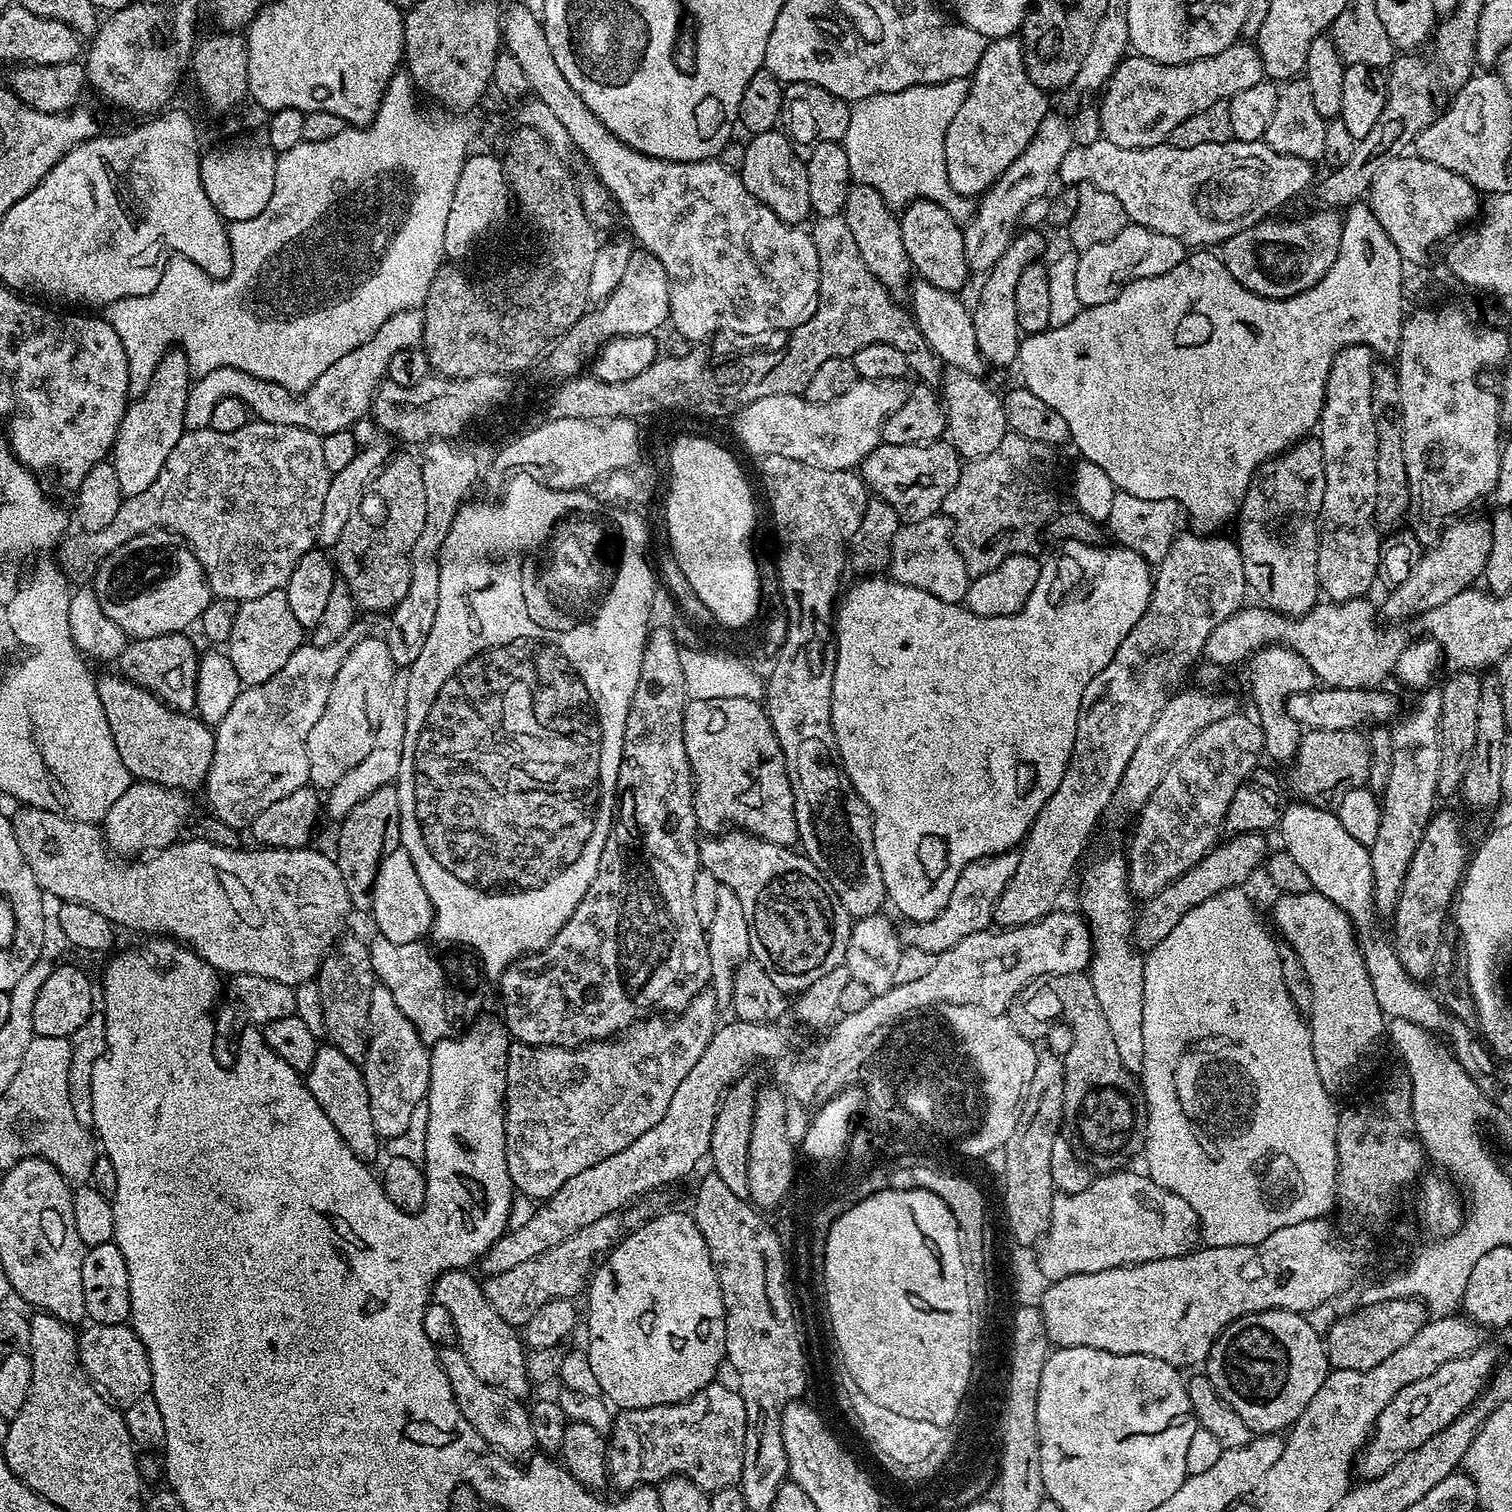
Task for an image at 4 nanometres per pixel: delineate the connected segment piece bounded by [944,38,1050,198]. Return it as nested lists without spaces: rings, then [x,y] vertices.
[[[1019,39],[994,40],[970,77],[968,93],[946,130],[944,153],[950,186],[965,198],[979,197],[1026,150],[1042,118],[1050,110],[1049,93],[1034,86],[1026,74]]]

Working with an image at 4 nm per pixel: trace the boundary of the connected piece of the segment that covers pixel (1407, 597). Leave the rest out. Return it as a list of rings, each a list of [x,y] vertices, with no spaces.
[[[1480,516],[1470,517],[1453,519],[1444,526],[1440,534],[1442,536],[1438,536],[1435,543],[1430,546],[1433,547],[1421,555],[1413,573],[1406,581],[1387,593],[1383,606],[1380,606],[1383,617],[1385,614],[1392,619],[1389,621],[1404,622],[1400,620],[1424,615],[1435,607],[1442,606],[1443,602],[1448,602],[1457,594],[1467,591],[1473,585],[1471,583],[1483,575],[1490,554],[1492,524],[1490,520],[1488,522]]]

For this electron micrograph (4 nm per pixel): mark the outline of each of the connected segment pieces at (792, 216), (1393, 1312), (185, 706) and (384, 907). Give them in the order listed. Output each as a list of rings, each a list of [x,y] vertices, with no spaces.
[[[773,130],[770,132],[758,132],[751,137],[752,141],[744,144],[746,150],[746,162],[742,162],[742,166],[738,170],[740,181],[746,186],[746,190],[750,190],[750,194],[758,202],[762,202],[770,210],[774,210],[774,214],[778,214],[778,218],[784,224],[803,225],[807,216],[813,215],[810,206],[810,182],[806,182],[807,163],[799,156],[797,145],[793,144],[791,139],[783,131]]]
[[[1373,1299],[1373,1304],[1336,1320],[1326,1332],[1326,1347],[1329,1365],[1335,1370],[1370,1370],[1378,1366],[1378,1362],[1386,1362],[1390,1354],[1394,1354],[1426,1322],[1424,1305],[1418,1300],[1381,1300]]]
[[[172,632],[168,636],[133,639],[124,647],[118,667],[119,675],[125,680],[154,693],[175,712],[196,712],[196,683],[200,677],[200,656],[188,634]]]
[[[399,847],[388,853],[380,864],[380,873],[372,888],[370,913],[376,919],[375,931],[395,944],[420,942],[432,931],[432,903],[414,870],[414,862],[406,849]]]

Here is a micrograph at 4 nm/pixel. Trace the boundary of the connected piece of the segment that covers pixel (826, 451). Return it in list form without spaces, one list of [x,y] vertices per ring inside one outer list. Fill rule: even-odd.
[[[857,379],[854,386],[850,386],[850,390],[846,390],[846,394],[842,394],[842,398],[834,398],[834,402],[826,402],[825,404],[815,404],[809,400],[805,400],[803,395],[791,396],[790,394],[774,394],[766,398],[758,398],[754,402],[744,405],[735,413],[736,419],[736,436],[740,439],[740,444],[748,452],[753,452],[756,458],[766,456],[789,456],[798,462],[806,462],[810,466],[822,466],[826,470],[842,470],[843,468],[852,470],[862,463],[871,452],[882,442],[880,435],[882,434],[882,426],[886,422],[886,418],[894,410],[898,410],[902,406],[902,402],[907,398],[910,391],[910,384],[907,379],[902,380],[862,380]]]

